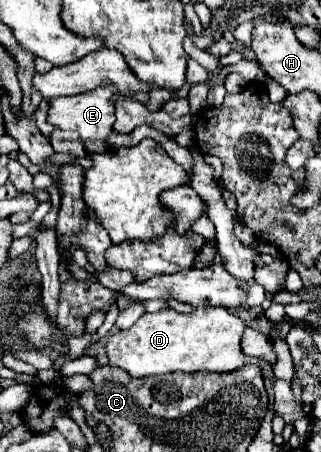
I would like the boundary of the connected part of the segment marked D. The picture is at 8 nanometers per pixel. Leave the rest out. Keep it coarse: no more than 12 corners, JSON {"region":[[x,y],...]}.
{"region":[[226,308],[144,314],[108,366],[146,378],[244,366]]}

